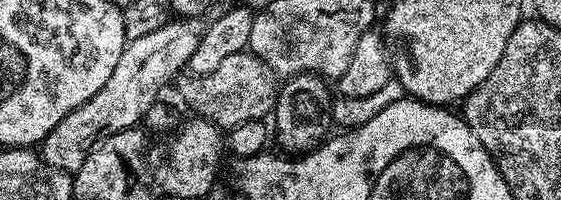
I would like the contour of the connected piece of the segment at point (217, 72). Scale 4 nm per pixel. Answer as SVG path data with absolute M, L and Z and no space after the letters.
M248 50L230 54L219 67L211 70L211 74L185 74L176 81L176 84L182 102L190 108L192 115L202 116L204 120L211 121L222 130L238 128L243 126L243 122L265 120L273 111L273 104L279 91L275 73Z

